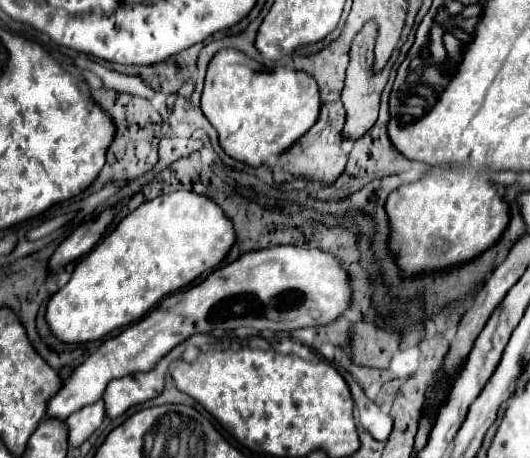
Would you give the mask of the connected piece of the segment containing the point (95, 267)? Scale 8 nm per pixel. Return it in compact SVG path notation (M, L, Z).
M192 191L160 195L126 215L110 235L106 235L82 261L76 263L70 281L50 297L44 315L46 323L52 335L62 343L98 341L114 329L142 319L166 295L186 287L202 273L212 271L224 259L232 243L232 223L224 217L222 209L214 201Z

